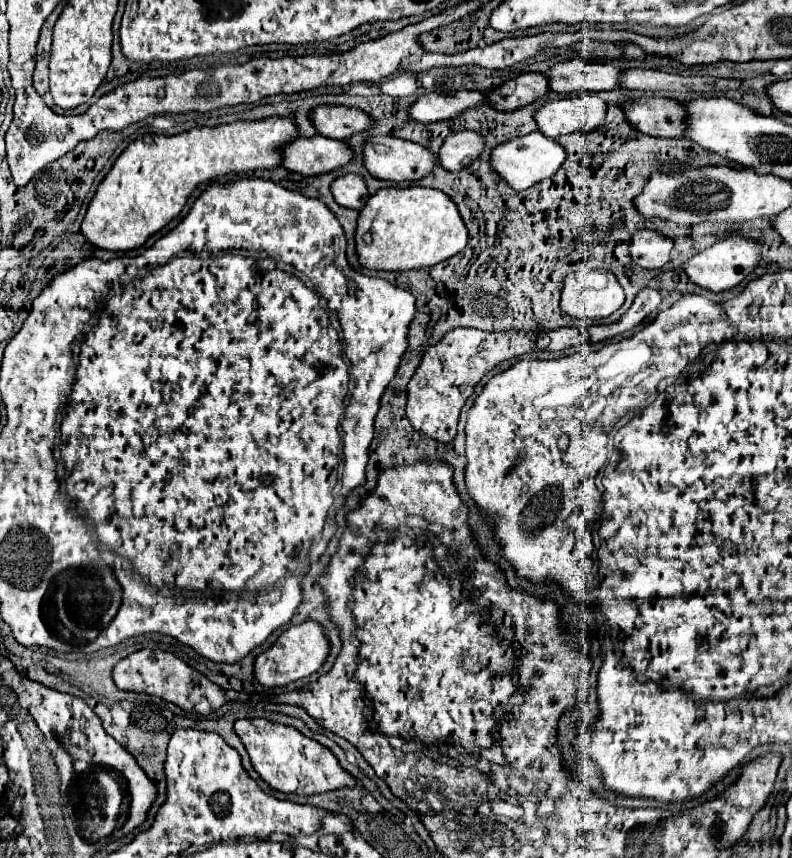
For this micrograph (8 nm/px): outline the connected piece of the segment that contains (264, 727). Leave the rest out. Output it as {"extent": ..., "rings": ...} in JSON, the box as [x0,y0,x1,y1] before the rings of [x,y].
{"extent":[235,720,355,794],"rings":[[[237,720],[235,732],[239,734],[241,742],[245,744],[253,768],[259,776],[275,790],[285,794],[321,794],[337,788],[353,788],[355,778],[341,768],[335,754],[301,734],[299,730],[283,724],[273,724],[269,720]]]}

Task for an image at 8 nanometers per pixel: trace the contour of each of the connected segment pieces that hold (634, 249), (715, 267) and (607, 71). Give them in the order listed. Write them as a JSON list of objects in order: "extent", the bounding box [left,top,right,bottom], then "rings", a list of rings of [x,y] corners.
[{"extent":[629,230,673,268],"rings":[[[637,230],[631,238],[629,252],[641,268],[663,268],[671,260],[673,240],[655,230]]]},{"extent":[685,236,761,292],"rings":[[[729,236],[725,240],[715,242],[711,248],[699,252],[697,256],[693,256],[687,266],[685,266],[685,274],[689,276],[691,282],[695,282],[697,286],[711,290],[711,292],[723,292],[723,290],[731,290],[737,284],[741,284],[759,264],[759,256],[761,256],[761,244],[759,240],[753,238],[743,238],[743,236]]]},{"extent":[547,58,621,92],"rings":[[[583,58],[555,64],[547,76],[555,92],[613,92],[621,90],[621,72],[609,64],[589,64]]]}]

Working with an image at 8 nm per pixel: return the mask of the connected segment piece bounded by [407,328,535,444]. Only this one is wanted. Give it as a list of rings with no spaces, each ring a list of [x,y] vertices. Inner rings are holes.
[[[457,328],[447,332],[445,338],[425,352],[415,376],[407,386],[407,418],[413,428],[441,444],[453,440],[459,412],[465,400],[471,396],[475,384],[503,360],[531,352],[529,344],[535,346],[533,334],[529,332],[483,332],[475,328]]]

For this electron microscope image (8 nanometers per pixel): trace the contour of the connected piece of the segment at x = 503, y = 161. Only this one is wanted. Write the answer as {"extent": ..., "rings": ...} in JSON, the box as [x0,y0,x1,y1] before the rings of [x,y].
{"extent":[491,132,567,190],"rings":[[[531,132],[527,136],[513,138],[501,146],[497,146],[491,156],[491,166],[495,172],[501,174],[501,178],[505,178],[509,182],[511,188],[525,190],[545,178],[551,178],[565,160],[567,160],[567,152],[555,138],[549,138],[543,132]]]}

